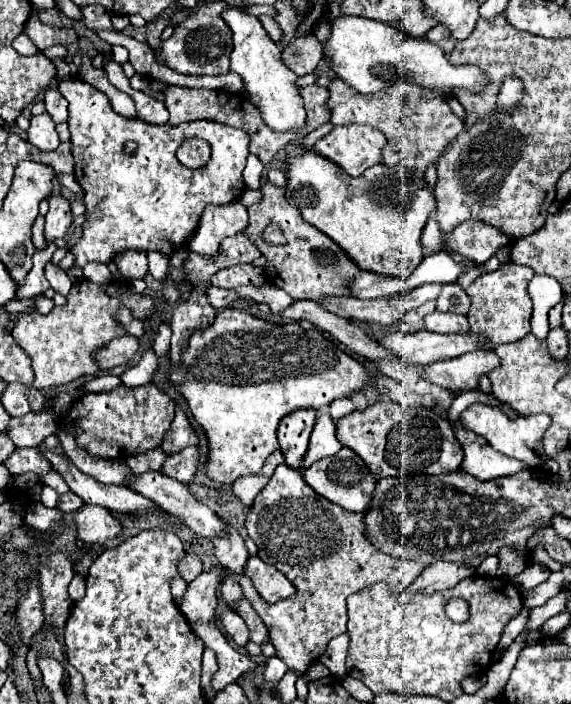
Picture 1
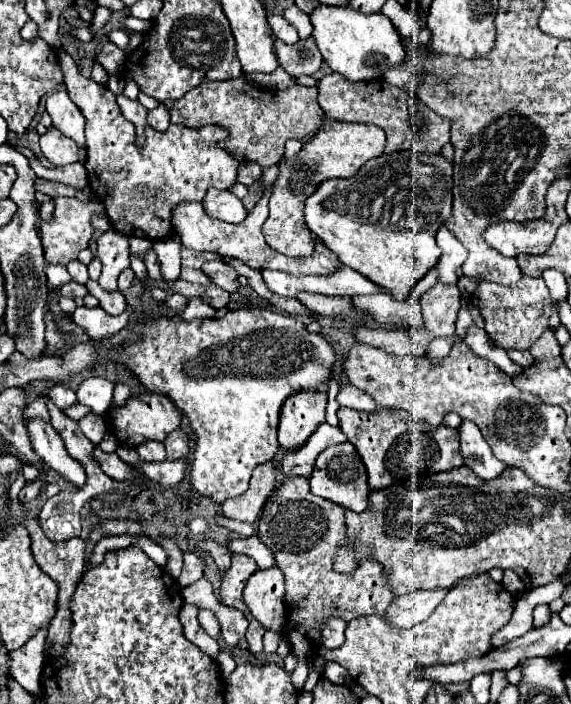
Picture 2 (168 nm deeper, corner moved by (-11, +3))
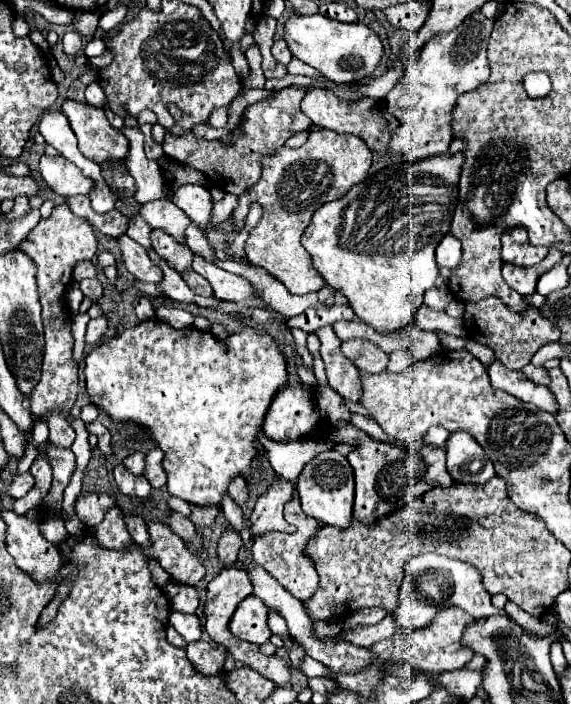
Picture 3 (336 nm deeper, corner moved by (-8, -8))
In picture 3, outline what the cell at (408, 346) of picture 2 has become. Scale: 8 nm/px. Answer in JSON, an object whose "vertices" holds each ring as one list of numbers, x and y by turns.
{"vertices":[[362,338,342,342,342,352,348,356,348,360,352,360,356,368,368,372,384,372,390,360,390,356,384,354,376,344]]}

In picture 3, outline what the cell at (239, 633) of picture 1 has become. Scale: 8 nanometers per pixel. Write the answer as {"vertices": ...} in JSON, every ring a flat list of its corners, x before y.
{"vertices":[[182,584,180,592,172,598,172,610,184,614,196,614,198,610,198,590,194,586]]}

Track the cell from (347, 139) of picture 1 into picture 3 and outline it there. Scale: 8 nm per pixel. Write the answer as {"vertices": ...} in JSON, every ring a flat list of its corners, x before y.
{"vertices":[[312,130,302,148,292,150,288,146,282,146,274,156,264,158,262,164,264,164,264,172,262,172,260,182,240,196,238,208,232,212,234,220,236,220,236,232,240,232,244,226,248,204,260,202,264,206,264,216,262,216,260,224,250,232,250,236,244,244,246,256,248,256,248,260,252,260,252,264,262,266,268,272,272,272,272,276,276,276,292,294,308,294,308,292,320,290,324,286,324,278,320,276,320,272,316,272,316,268,312,268,312,256,308,256,308,250,300,244,300,236,302,236,306,224,310,222,312,214,324,202,344,196,354,184,358,184,366,178,370,164,372,164,372,150,358,136,336,134,332,130]]}

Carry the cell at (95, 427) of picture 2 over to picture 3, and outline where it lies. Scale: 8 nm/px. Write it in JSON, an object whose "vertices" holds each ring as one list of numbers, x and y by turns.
{"vertices":[[66,204,54,206,50,218,40,220,34,230,28,234,28,240,20,244,20,250,24,250,38,266,38,292,40,292,40,302,42,302,42,320,44,320,44,338,46,338,46,348,44,348,44,360,42,360,42,378,34,386,30,394,30,410,36,418,48,416,48,412,60,412,72,428,76,430,76,442,72,452,76,454,76,472,64,492,64,504,62,504,62,518,70,535,80,535,86,531,86,526,78,518,75,510,76,498,80,496,82,488,82,474,86,464,92,458,92,446,88,444,88,430,80,418,74,418,70,414,76,394,78,394,78,366,72,360,72,346,74,338,70,334,70,316,66,314,66,288,72,282,72,268,78,260,92,260,96,254,96,230,86,218,78,218,72,214,72,210]]}

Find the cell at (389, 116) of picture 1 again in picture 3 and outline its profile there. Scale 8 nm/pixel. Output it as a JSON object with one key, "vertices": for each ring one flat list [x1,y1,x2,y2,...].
{"vertices":[[308,88,302,100,302,112,312,120,312,124,338,132,338,134,356,134,360,136,374,152,388,154,388,140,392,130,398,128,398,120,388,112,384,100,380,98,364,98,346,104,346,100,338,98,332,90,326,88]]}

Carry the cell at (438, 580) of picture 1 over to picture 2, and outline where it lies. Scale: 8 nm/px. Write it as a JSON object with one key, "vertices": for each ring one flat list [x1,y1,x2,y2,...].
{"vertices":[[435,589,435,591,415,591,409,595,397,597,391,601,383,617,389,625,397,629,409,629,425,621,445,595,447,595,447,589]]}

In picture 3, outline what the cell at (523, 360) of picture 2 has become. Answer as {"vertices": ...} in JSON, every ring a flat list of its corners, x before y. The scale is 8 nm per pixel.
{"vertices":[[526,364,522,368,524,376,536,384,542,384,542,386,548,386,550,384,550,378,548,378,548,372,542,368,542,366,534,366,534,364]]}

